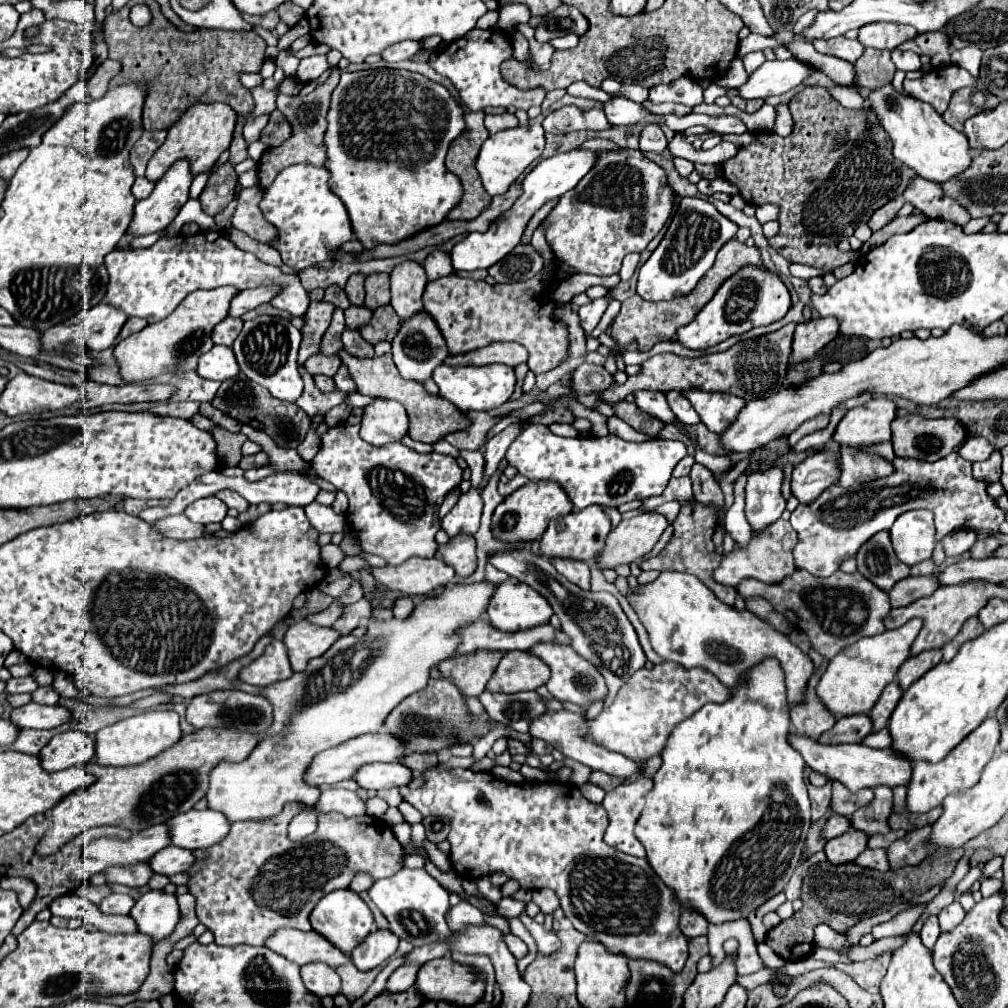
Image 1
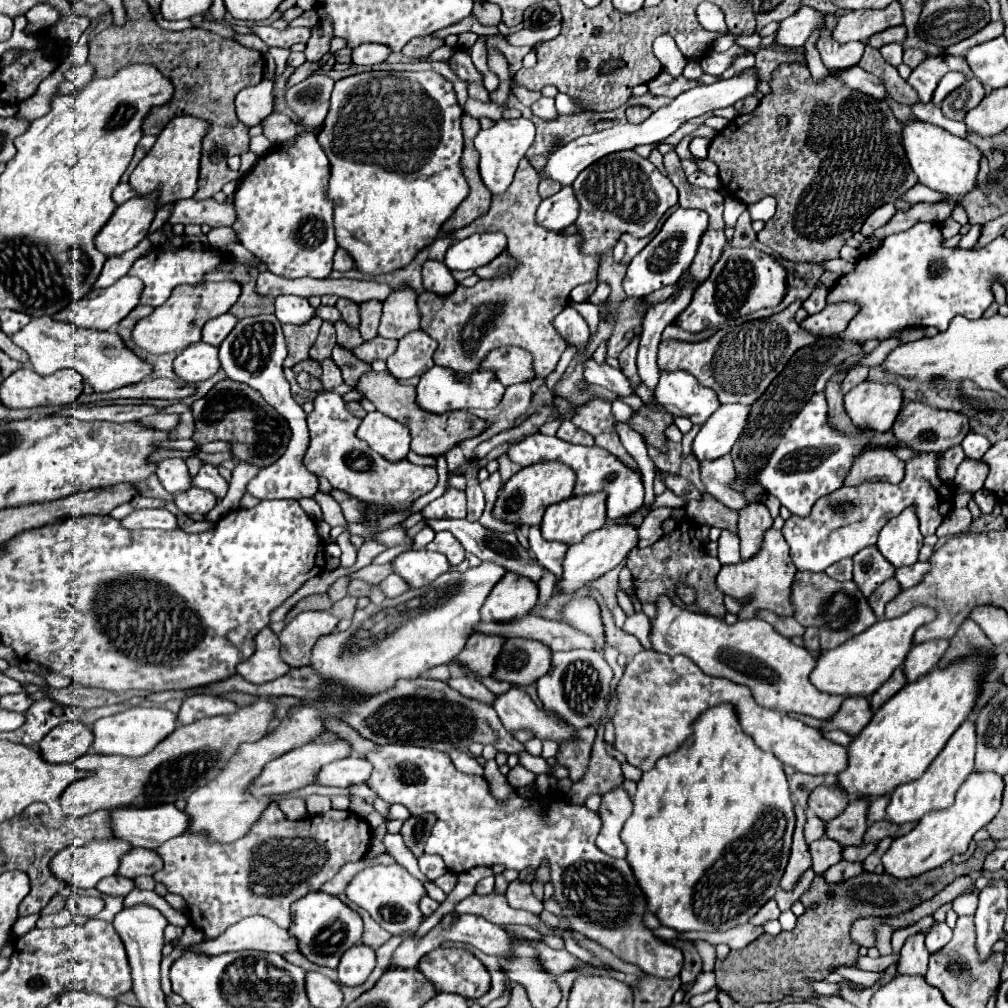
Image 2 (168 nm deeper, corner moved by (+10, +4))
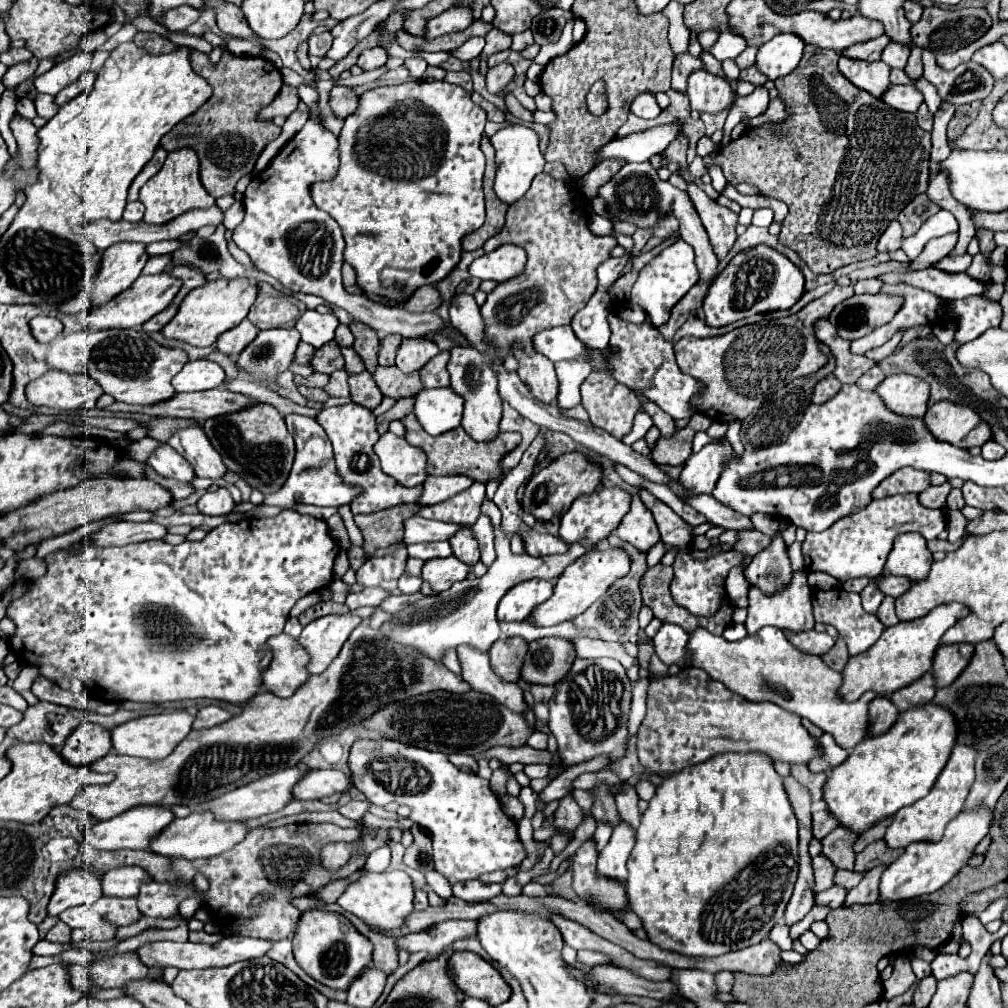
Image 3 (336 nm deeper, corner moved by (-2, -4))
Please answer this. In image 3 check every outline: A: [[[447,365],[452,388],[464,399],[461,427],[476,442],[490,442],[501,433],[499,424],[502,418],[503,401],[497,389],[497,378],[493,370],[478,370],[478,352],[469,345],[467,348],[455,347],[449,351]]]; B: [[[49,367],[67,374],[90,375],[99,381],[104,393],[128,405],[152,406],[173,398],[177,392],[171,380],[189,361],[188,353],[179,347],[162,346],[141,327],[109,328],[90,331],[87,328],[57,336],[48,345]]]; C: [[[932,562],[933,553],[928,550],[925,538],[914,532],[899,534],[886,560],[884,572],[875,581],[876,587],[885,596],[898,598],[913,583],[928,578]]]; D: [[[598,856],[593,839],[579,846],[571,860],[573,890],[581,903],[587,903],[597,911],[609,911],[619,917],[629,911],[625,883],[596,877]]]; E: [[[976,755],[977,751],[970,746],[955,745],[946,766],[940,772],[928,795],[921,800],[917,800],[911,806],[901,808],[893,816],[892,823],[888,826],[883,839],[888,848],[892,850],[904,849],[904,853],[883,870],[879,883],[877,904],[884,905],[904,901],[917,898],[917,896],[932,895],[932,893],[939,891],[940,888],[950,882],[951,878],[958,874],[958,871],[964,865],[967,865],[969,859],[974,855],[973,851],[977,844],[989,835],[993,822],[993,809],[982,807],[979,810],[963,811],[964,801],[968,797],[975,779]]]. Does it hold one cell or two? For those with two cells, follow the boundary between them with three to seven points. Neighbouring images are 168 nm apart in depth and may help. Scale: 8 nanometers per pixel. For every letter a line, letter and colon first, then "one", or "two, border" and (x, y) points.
A: one
B: one
C: two, border (884, 572), (909, 578), (913, 582)
D: one
E: two, border (962, 811), (943, 829), (943, 834), (937, 841), (916, 841), (910, 843), (904, 849)

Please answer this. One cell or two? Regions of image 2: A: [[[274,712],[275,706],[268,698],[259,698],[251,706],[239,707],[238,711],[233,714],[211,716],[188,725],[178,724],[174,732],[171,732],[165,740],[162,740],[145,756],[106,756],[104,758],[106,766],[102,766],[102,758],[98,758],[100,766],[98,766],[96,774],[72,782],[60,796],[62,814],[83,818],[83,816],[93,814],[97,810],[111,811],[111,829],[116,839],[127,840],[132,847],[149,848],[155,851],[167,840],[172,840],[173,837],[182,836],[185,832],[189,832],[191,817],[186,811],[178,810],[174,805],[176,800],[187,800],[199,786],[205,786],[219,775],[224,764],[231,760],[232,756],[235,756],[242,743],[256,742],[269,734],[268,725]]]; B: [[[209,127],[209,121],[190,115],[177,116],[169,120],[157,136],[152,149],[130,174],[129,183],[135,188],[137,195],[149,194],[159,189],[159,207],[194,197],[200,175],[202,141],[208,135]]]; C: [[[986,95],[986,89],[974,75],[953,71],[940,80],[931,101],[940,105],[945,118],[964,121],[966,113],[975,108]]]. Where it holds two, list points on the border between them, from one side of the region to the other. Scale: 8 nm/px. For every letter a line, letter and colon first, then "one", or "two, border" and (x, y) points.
A: two, border (173, 803), (162, 803), (152, 807), (134, 807), (129, 804), (110, 810)
B: one
C: two, border (968, 76), (953, 90), (940, 105)

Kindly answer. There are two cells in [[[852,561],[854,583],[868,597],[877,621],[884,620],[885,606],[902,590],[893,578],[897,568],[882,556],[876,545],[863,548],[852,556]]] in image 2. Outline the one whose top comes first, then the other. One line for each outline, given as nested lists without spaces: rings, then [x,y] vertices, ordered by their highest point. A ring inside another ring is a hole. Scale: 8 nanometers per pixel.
[[[876,545],[863,548],[852,556],[852,561],[853,581],[867,597],[871,596],[872,592],[885,580],[893,578],[897,569],[882,556]]]
[[[890,578],[885,580],[883,584],[880,584],[872,595],[868,597],[868,602],[870,607],[874,612],[874,615],[877,616],[877,621],[884,620],[885,606],[900,594],[902,588],[898,581],[895,578]]]

